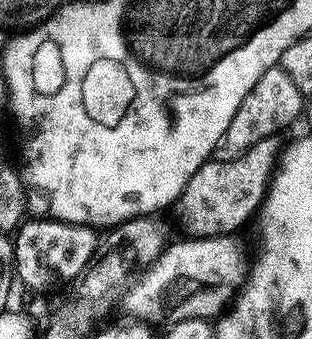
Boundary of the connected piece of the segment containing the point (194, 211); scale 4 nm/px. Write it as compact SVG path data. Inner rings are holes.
M274 137L264 139L250 148L245 157L231 161L208 159L190 175L183 184L181 195L176 199L178 221L187 238L233 234L233 229L255 214L256 206L261 204L265 196L276 165L276 156L280 151L280 145L276 142Z

